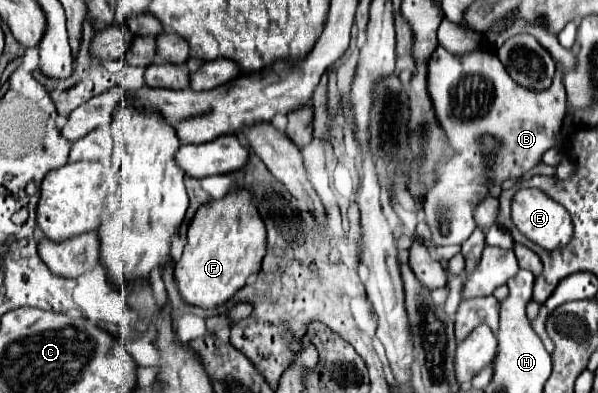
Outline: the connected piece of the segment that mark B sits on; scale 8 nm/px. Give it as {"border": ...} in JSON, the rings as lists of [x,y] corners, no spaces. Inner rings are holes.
{"border":[[[439,46],[429,60],[427,92],[435,100],[435,116],[447,132],[447,142],[455,148],[455,156],[447,164],[439,164],[439,180],[423,200],[423,214],[435,244],[463,244],[477,228],[473,210],[489,194],[487,186],[509,178],[517,180],[517,176],[541,164],[541,156],[559,144],[563,116],[567,114],[563,74],[557,66],[553,84],[533,92],[507,76],[495,52],[477,48],[469,54],[451,54]],[[485,134],[495,136],[501,150],[491,168],[483,164],[483,152],[479,152],[479,136]]]}

